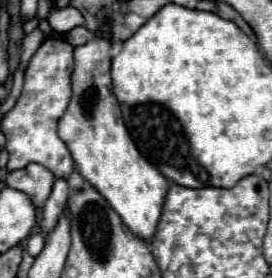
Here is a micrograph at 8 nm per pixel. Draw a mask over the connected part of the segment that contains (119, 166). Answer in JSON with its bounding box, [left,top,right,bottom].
[58,23,168,241]

